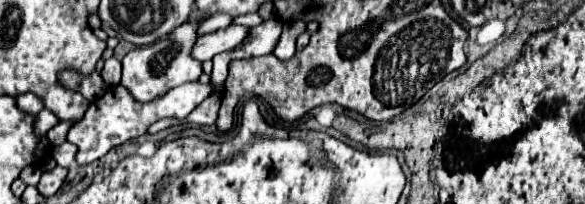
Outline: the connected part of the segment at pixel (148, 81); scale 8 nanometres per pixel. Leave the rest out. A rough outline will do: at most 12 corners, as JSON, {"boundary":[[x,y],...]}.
{"boundary":[[196,21],[122,59],[120,85],[156,101],[196,81]]}

